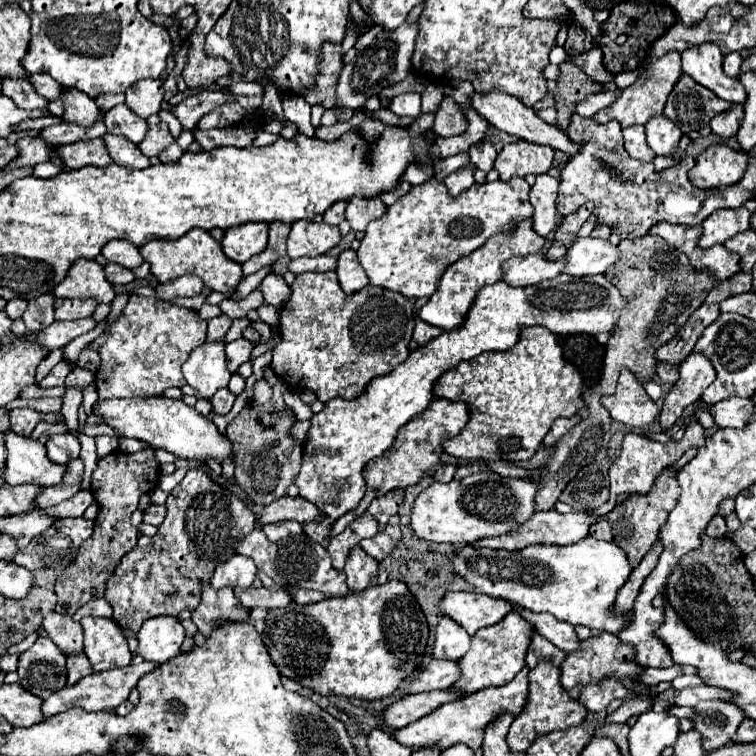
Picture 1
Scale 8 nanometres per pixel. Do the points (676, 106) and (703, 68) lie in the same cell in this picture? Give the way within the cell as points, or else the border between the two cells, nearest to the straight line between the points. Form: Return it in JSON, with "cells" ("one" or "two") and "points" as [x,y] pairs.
{"cells":"two","points":[[684,72],[690,75],[697,83],[710,89],[717,97],[725,101],[731,101],[733,104]]}

